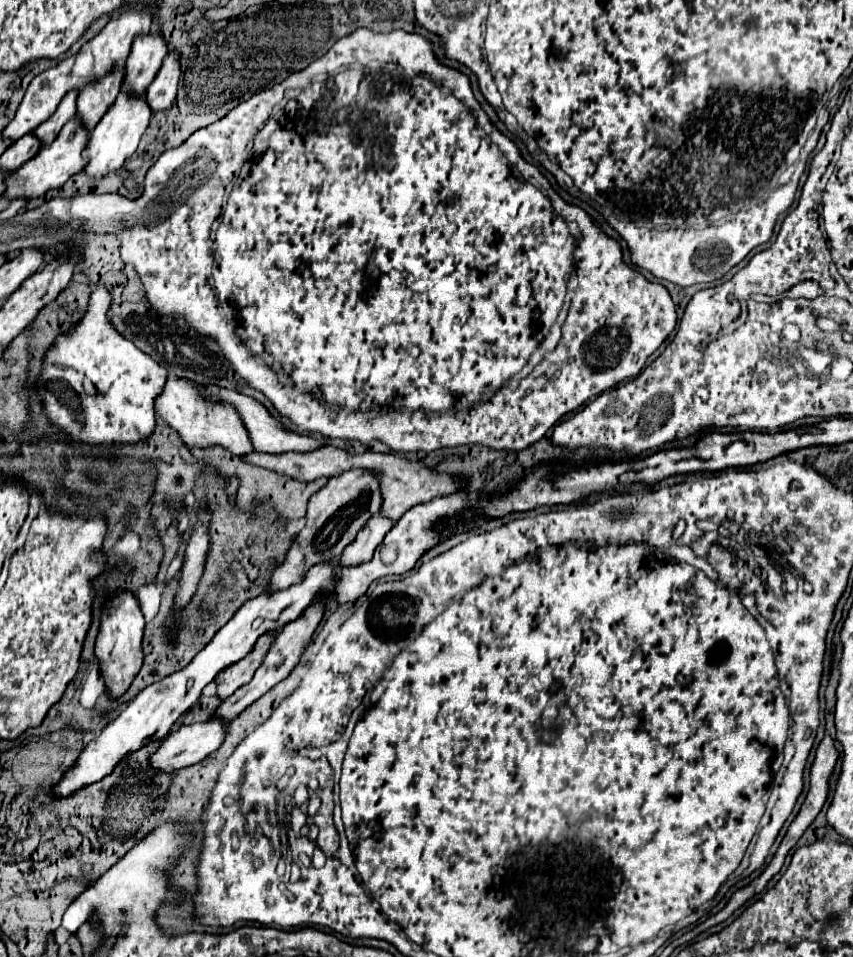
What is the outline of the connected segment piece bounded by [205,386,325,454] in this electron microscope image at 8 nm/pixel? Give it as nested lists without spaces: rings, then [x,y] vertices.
[[[207,386],[205,388],[207,394],[215,394],[215,398],[223,398],[225,402],[231,402],[235,408],[239,408],[239,414],[249,430],[249,436],[253,440],[253,448],[257,452],[267,452],[267,454],[283,454],[283,452],[313,452],[313,450],[319,450],[325,446],[325,442],[321,440],[315,440],[307,434],[297,434],[297,432],[291,432],[289,428],[285,428],[277,418],[271,416],[271,412],[257,400],[249,398],[249,396],[243,396],[243,394],[237,394],[237,392],[231,392],[231,390],[223,390],[223,388],[213,388],[213,386]]]

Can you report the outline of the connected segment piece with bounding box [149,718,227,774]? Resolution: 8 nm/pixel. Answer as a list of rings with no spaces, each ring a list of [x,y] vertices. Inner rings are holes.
[[[211,718],[189,726],[179,726],[169,732],[161,746],[149,756],[149,766],[155,774],[173,774],[181,768],[201,762],[205,756],[215,752],[227,732],[227,724]]]

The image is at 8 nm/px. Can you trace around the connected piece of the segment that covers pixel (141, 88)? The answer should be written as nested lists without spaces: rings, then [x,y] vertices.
[[[139,34],[133,40],[131,54],[127,58],[123,88],[127,92],[145,92],[159,72],[167,52],[167,40],[161,34]]]

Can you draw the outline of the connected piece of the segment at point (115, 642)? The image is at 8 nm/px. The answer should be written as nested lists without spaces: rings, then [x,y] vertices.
[[[123,592],[121,596],[115,598],[113,602],[113,612],[103,614],[101,620],[101,630],[95,642],[95,656],[99,660],[99,670],[105,682],[105,690],[109,698],[119,698],[129,690],[133,678],[137,676],[141,664],[143,664],[143,650],[141,650],[141,640],[143,640],[143,630],[145,630],[145,618],[141,614],[141,608],[131,592]]]

